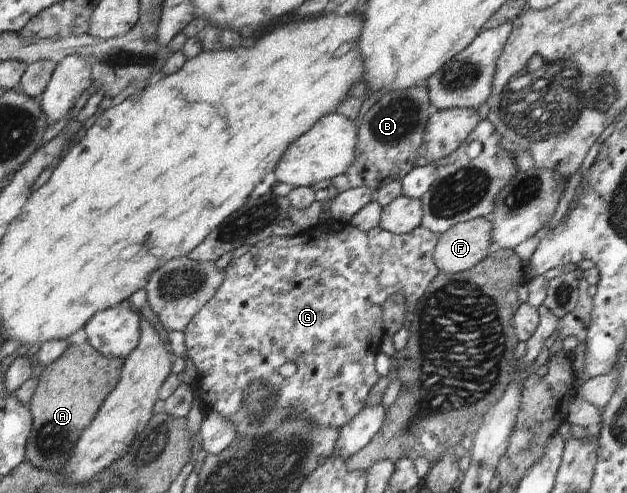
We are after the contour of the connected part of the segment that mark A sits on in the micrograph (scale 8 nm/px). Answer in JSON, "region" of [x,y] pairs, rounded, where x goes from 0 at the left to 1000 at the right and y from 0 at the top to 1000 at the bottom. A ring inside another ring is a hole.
{"region":[[[137,692],[110,700],[86,736],[69,746],[45,826],[53,856],[40,907],[40,935],[64,951],[100,953],[129,878],[147,858],[169,803],[185,785],[196,740],[198,728],[164,722]]]}

